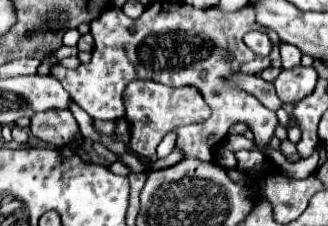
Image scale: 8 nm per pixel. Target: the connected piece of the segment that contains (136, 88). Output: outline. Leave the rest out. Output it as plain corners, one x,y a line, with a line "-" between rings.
132,80
126,86
124,106
126,106
126,120
130,124
130,148
136,154
154,154
156,146
168,134
170,130
178,126
188,126
188,124
200,124
204,122
212,112
210,110
198,110
198,94
196,88
180,86
172,88
166,84
158,82
148,82
148,80

